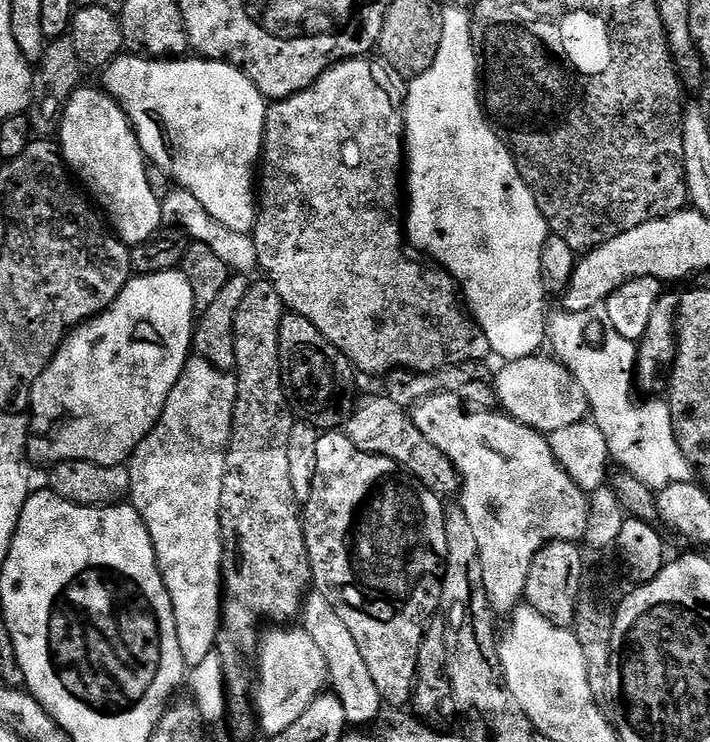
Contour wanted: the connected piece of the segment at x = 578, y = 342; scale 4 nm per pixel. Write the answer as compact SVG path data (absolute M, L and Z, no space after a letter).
M559 310L549 313L547 320L547 345L551 355L559 361L564 368L570 370L575 380L586 391L588 407L590 411L591 421L600 428L600 432L604 434L606 444L609 448L611 459L616 461L623 467L629 475L641 478L647 477L648 466L652 462L652 458L656 462L668 462L672 456L674 458L680 456L680 445L676 441L676 431L673 428L673 415L670 414L670 408L666 407L665 399L648 400L646 402L638 402L634 396L635 373L634 364L631 359L620 362L617 354L610 350L596 350L590 344L590 336L584 330L583 315L581 313L569 312L567 310Z

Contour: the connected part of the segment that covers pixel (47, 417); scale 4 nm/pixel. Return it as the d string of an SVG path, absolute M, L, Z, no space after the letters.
M152 270L149 276L133 275L128 281L128 285L118 294L114 303L98 316L93 316L91 320L80 325L65 339L56 351L56 356L48 364L48 368L34 382L32 387L32 402L30 405L30 435L28 437L28 454L34 461L45 460L48 466L58 464L62 460L89 460L102 466L114 466L124 464L131 457L142 441L151 434L153 426L160 420L162 410L168 401L170 390L178 382L182 370L186 366L188 357L193 351L194 325L198 320L198 311L195 308L194 290L184 271L175 270Z

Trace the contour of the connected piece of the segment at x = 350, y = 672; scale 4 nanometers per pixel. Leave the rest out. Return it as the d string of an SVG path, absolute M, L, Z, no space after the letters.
M319 594L309 595L302 609L302 627L304 631L311 634L314 642L318 642L318 646L326 658L328 679L331 687L336 687L333 688L334 694L339 697L346 710L349 725L368 726L379 721L382 716L380 708L385 707L384 699L382 694L378 694L378 686L374 686L374 678L362 658L362 650L358 650L358 642L354 642L354 634L350 634L346 622L342 622L342 618L338 618L338 610L334 610L334 606L330 606L326 597Z

